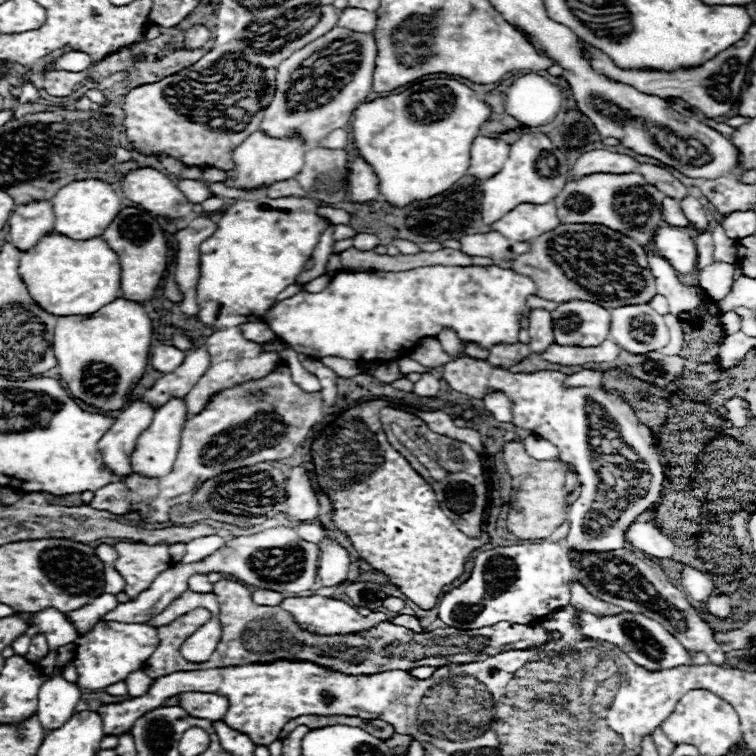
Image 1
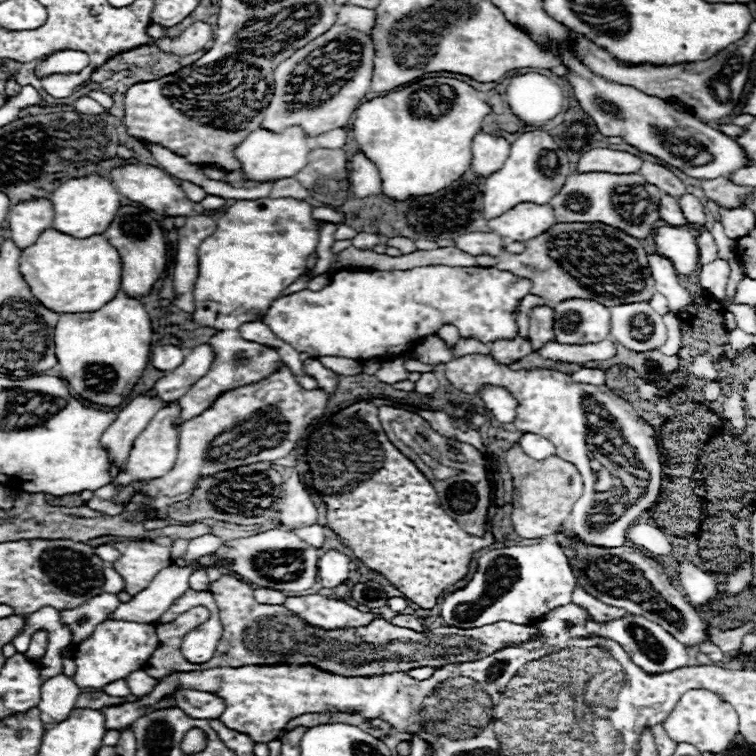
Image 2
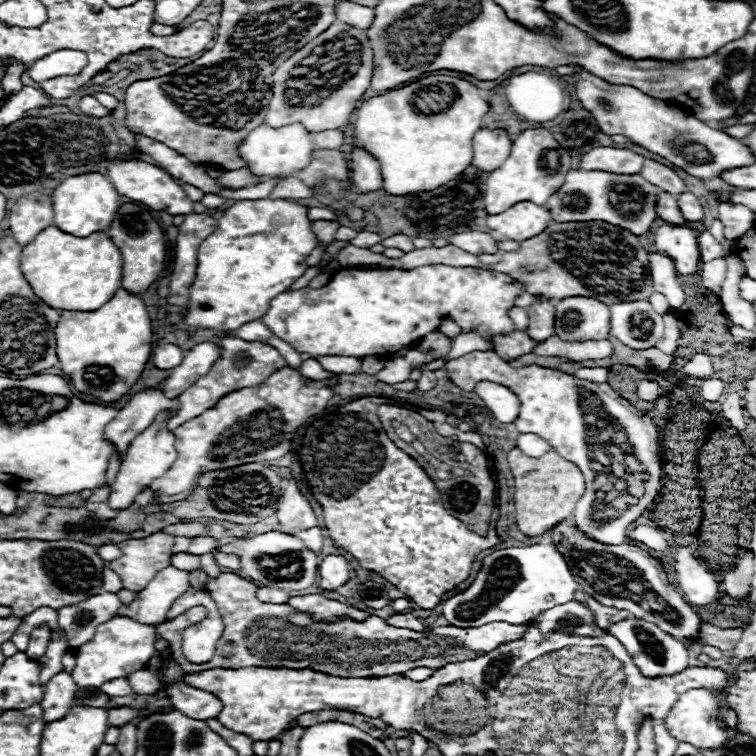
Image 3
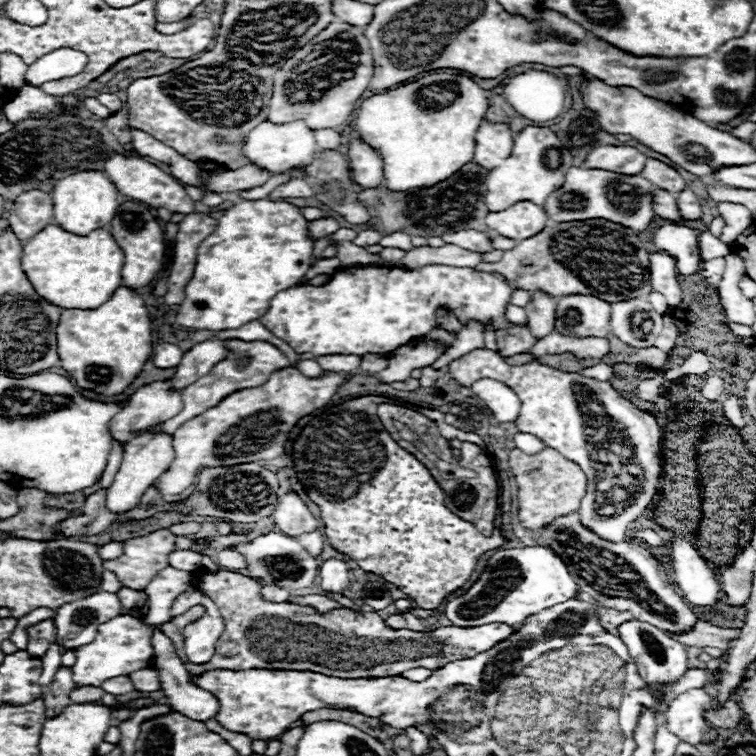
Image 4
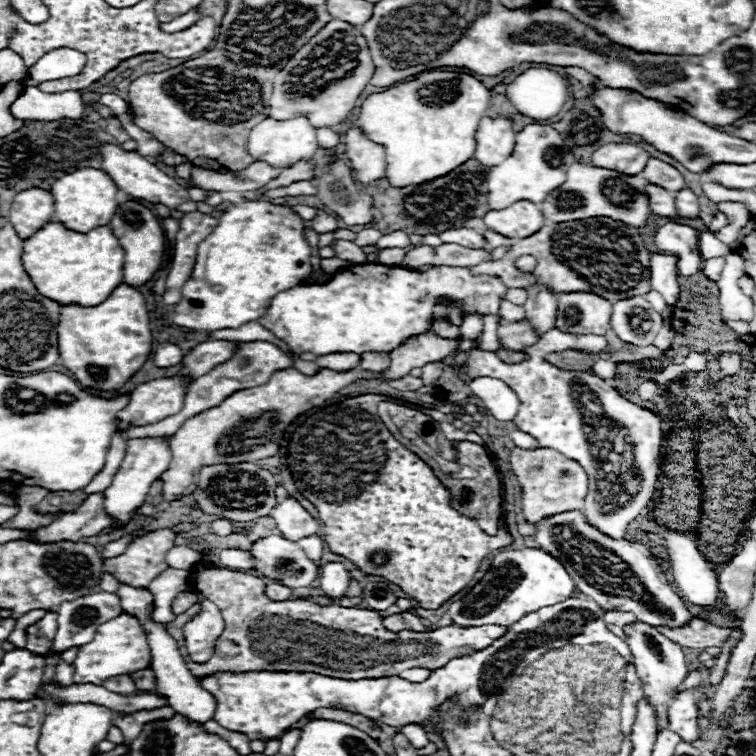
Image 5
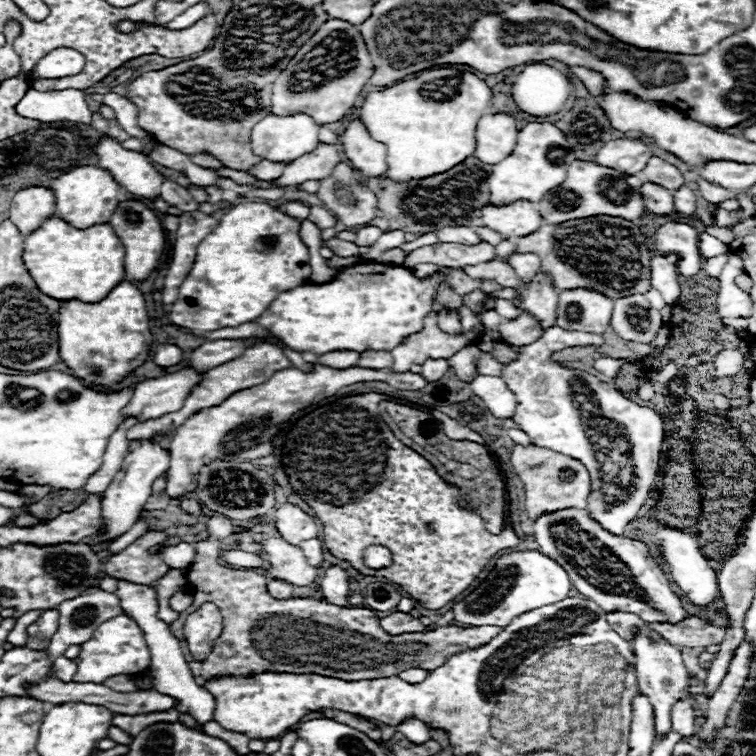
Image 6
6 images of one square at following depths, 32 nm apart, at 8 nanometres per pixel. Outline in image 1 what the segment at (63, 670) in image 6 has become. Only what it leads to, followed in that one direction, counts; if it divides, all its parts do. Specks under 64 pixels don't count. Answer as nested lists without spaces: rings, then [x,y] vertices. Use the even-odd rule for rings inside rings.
[[[62,676],[46,680],[38,698],[38,720],[42,722],[42,728],[54,730],[66,724],[74,714],[78,700],[80,688],[76,684],[66,682]]]

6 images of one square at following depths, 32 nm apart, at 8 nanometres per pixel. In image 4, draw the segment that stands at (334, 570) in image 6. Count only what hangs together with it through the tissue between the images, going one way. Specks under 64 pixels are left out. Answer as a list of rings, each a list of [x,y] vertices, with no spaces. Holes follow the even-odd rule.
[[[328,558],[320,564],[320,588],[324,592],[340,592],[342,588],[348,586],[348,566],[344,560]]]

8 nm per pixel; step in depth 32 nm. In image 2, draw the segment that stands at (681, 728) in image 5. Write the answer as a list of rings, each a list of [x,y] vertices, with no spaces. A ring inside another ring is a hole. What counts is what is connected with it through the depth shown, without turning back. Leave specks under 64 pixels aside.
[[[690,690],[686,692],[678,704],[674,706],[674,710],[670,712],[670,716],[664,720],[664,730],[666,734],[680,742],[688,742],[694,744],[700,752],[710,752],[710,754],[720,754],[724,752],[730,742],[740,734],[738,730],[738,714],[734,712],[734,708],[724,702],[720,696],[708,692],[708,690]]]

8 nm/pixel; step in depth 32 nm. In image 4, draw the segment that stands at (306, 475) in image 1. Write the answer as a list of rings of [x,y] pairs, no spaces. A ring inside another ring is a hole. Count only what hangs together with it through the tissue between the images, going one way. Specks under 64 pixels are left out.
[[[288,490],[282,498],[278,508],[272,514],[276,518],[276,524],[282,534],[286,536],[298,536],[302,532],[310,532],[318,528],[318,520],[310,512],[310,508],[300,500],[300,496],[294,490]]]

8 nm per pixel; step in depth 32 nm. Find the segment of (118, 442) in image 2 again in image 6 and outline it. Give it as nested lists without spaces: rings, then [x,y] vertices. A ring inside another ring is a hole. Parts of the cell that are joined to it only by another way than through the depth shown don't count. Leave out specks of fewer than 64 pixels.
[[[180,370],[162,378],[140,382],[134,390],[124,416],[136,416],[140,422],[160,418],[170,412],[178,412],[200,376],[192,370]]]

